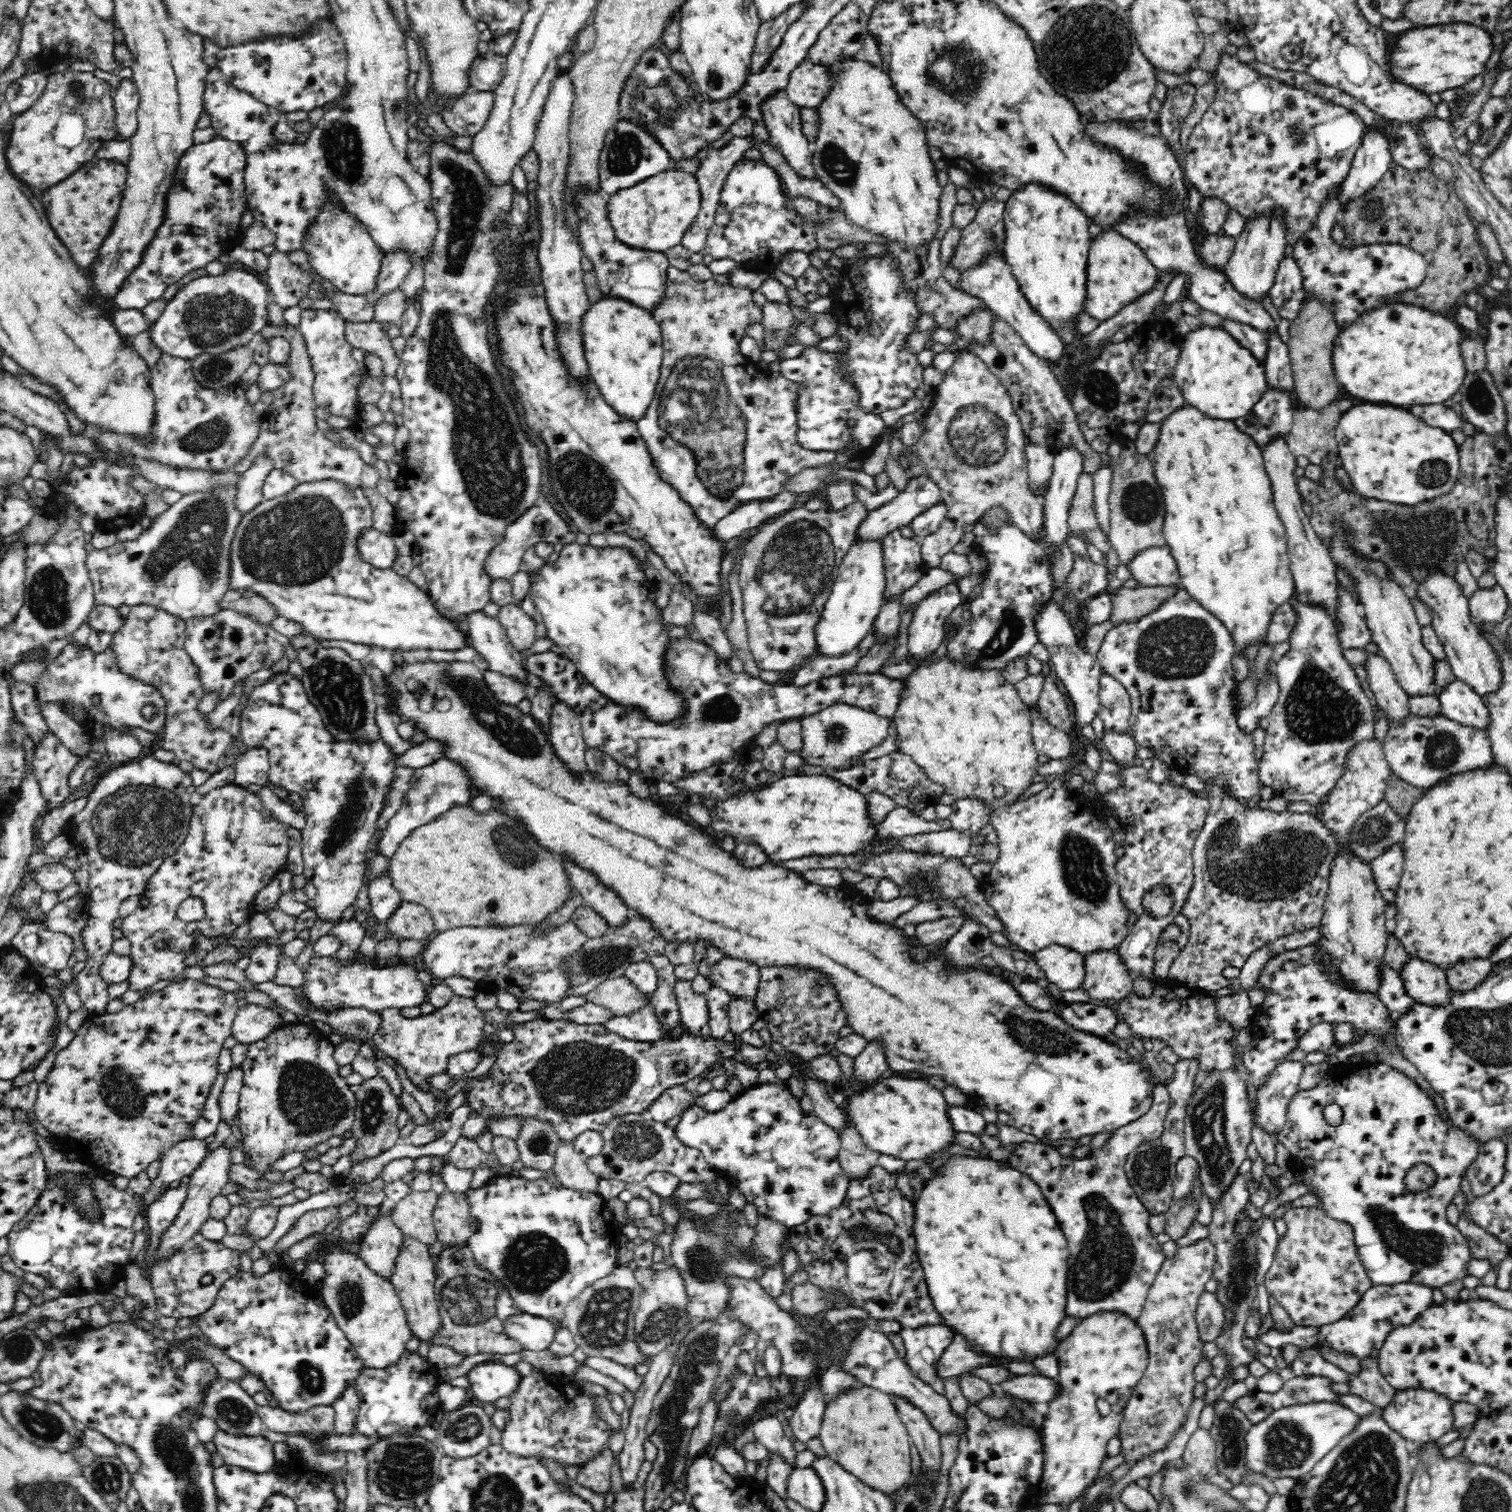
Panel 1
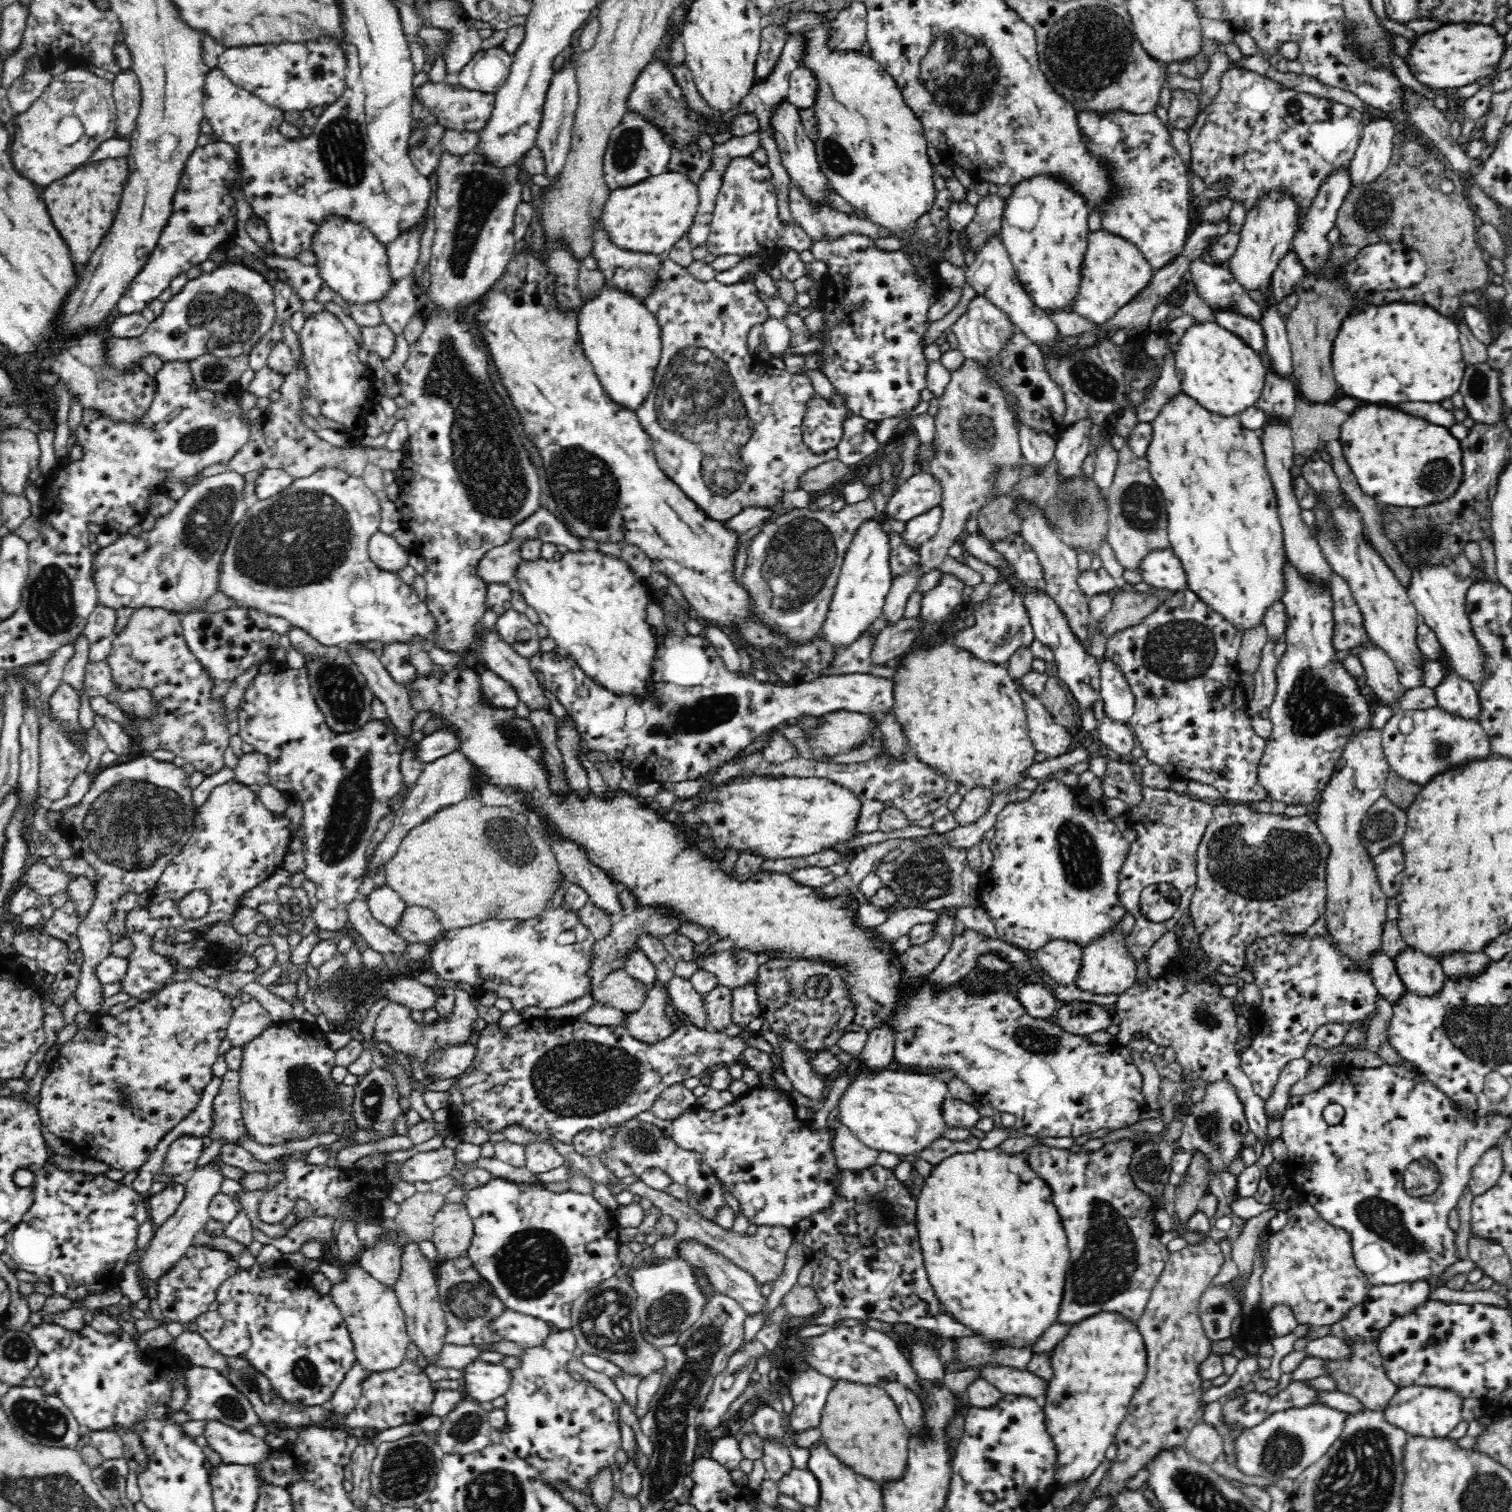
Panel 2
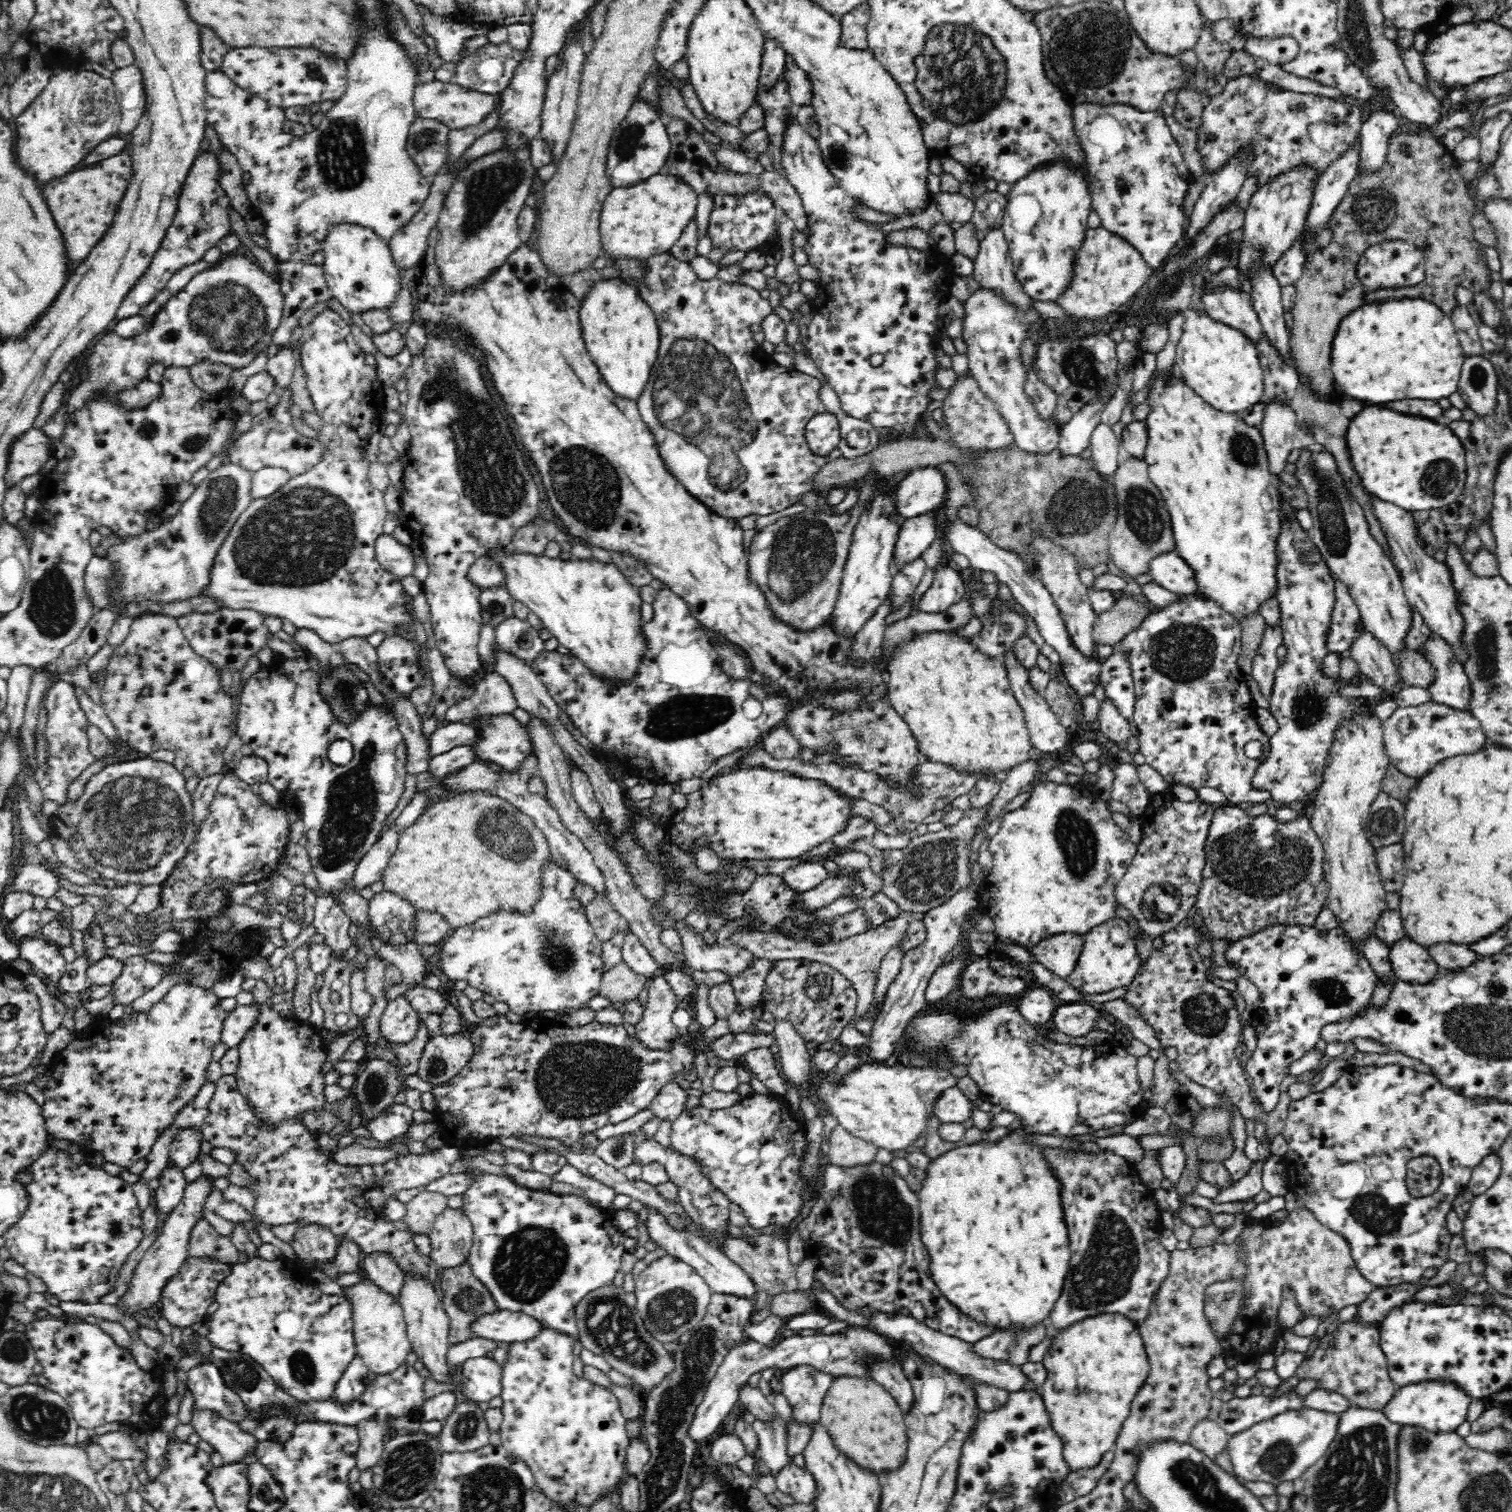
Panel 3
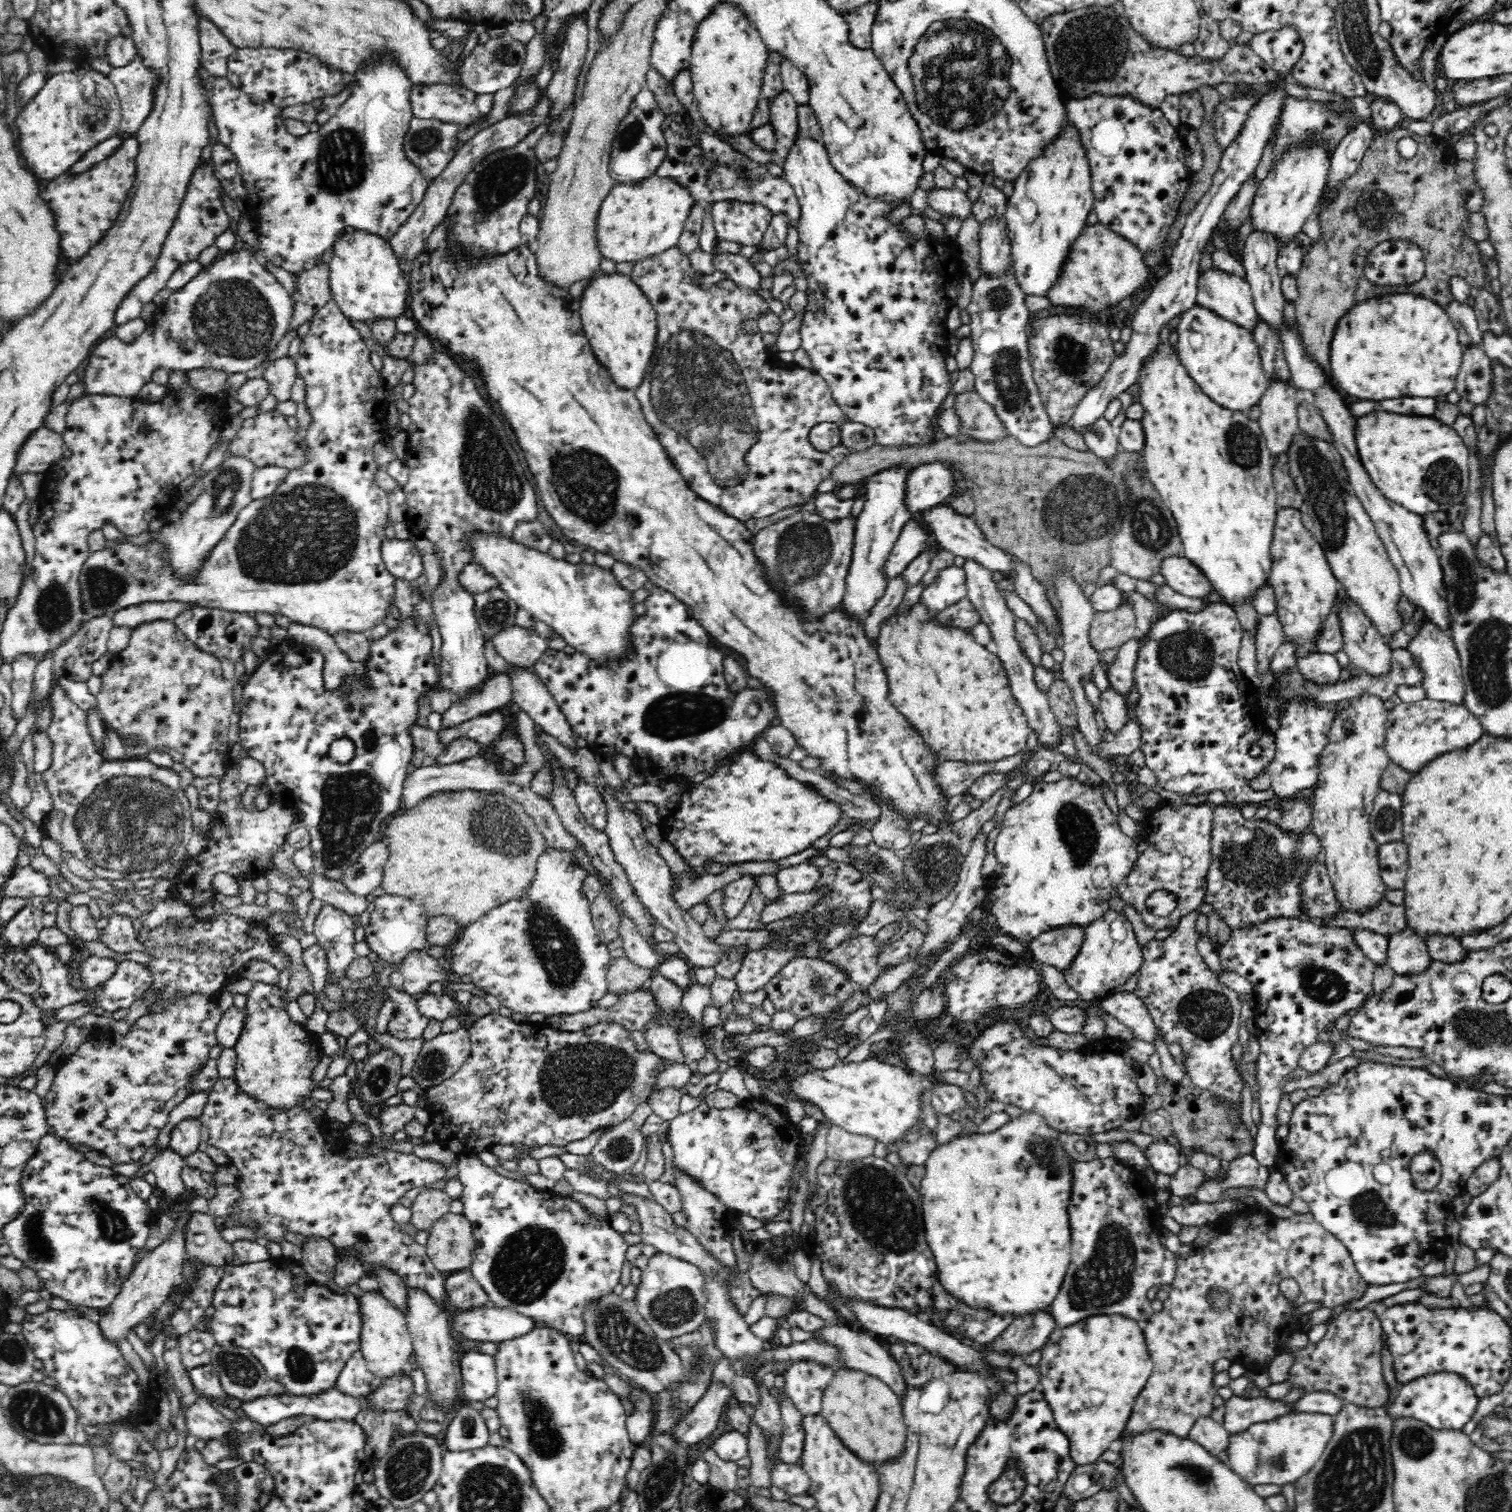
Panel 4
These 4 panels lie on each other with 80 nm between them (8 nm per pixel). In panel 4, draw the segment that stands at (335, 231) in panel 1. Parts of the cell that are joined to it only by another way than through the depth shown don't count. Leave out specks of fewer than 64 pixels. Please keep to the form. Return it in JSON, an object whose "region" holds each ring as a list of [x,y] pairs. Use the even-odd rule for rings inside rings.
{"region":[[[357,231],[354,233],[342,234],[334,244],[334,253],[330,260],[330,290],[332,299],[337,303],[341,313],[349,320],[354,322],[364,322],[372,325],[376,320],[396,320],[406,314],[410,301],[409,279],[407,274],[399,267],[399,259],[394,254],[394,250],[389,240],[382,238],[378,234],[368,234],[367,232]]]}

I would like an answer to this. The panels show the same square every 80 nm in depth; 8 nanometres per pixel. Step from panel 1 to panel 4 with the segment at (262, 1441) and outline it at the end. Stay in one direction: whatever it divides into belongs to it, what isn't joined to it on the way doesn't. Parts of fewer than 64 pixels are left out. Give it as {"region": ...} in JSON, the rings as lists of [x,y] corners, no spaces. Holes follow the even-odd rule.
{"region":[[[200,1396],[194,1404],[182,1406],[182,1416],[189,1434],[208,1440],[222,1433],[236,1431],[232,1422],[222,1415],[211,1400]]]}

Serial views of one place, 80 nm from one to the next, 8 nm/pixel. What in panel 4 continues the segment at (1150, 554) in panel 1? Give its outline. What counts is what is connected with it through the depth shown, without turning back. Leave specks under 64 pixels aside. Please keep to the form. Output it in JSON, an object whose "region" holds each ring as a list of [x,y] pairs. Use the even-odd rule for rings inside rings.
{"region":[[[1168,558],[1163,563],[1164,582],[1176,592],[1192,598],[1206,601],[1215,600],[1217,597],[1214,585],[1207,579],[1206,574],[1188,558]]]}

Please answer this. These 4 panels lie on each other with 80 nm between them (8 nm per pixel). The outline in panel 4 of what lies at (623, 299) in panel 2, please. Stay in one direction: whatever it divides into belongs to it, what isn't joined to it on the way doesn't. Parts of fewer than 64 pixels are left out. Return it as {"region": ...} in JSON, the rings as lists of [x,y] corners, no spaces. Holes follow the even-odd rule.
{"region":[[[604,272],[603,275],[598,275],[588,282],[584,287],[584,294],[578,302],[581,326],[588,337],[589,344],[592,345],[594,355],[600,359],[600,364],[604,363],[610,369],[612,377],[620,386],[628,386],[628,388],[638,386],[656,344],[657,314],[651,300],[647,298],[640,285],[634,282],[631,276]]]}

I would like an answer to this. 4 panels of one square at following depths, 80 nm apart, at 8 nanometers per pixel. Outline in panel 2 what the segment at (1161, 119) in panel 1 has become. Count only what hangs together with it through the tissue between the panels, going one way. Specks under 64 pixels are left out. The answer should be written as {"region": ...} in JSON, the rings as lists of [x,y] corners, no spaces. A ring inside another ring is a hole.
{"region":[[[1174,90],[1172,102],[1167,109],[1168,130],[1189,130],[1200,114],[1200,97],[1192,91]]]}

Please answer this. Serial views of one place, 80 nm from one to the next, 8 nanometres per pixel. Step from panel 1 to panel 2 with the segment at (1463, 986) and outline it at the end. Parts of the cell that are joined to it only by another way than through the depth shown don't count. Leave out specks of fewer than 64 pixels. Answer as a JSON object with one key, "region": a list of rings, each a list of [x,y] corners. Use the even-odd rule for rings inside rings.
{"region":[[[1448,951],[1440,953],[1435,958],[1443,969],[1443,972],[1449,978],[1466,978],[1466,976],[1474,976],[1484,970],[1490,959],[1483,951]]]}

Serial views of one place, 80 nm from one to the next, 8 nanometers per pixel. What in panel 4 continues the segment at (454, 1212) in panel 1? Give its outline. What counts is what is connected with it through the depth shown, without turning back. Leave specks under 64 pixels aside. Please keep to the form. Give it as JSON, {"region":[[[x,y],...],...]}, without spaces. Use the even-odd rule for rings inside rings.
{"region":[[[462,1213],[444,1214],[428,1232],[425,1251],[440,1273],[451,1275],[469,1269],[477,1242],[470,1221]]]}

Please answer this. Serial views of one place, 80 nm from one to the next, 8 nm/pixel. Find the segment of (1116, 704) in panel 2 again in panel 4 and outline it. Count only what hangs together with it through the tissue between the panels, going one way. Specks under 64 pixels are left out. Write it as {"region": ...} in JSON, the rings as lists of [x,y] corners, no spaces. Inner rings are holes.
{"region":[[[1133,637],[1119,649],[1118,658],[1112,666],[1106,666],[1108,682],[1118,693],[1122,693],[1127,700],[1127,694],[1134,680],[1135,665],[1138,659],[1138,650],[1141,648],[1141,638]]]}

